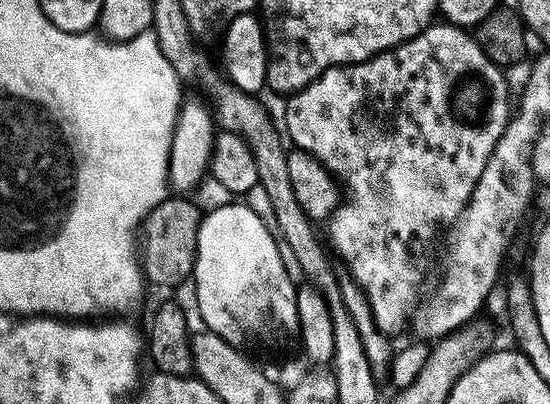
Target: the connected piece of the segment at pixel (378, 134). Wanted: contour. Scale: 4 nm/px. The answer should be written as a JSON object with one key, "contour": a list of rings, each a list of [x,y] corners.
{"contour":[[[433,23],[414,39],[393,49],[387,49],[386,52],[379,53],[368,61],[328,69],[321,77],[309,83],[305,89],[299,89],[287,98],[288,106],[284,109],[284,125],[282,121],[282,129],[287,140],[295,148],[314,155],[314,159],[322,162],[344,188],[343,200],[326,222],[329,241],[327,244],[330,249],[332,244],[331,252],[333,254],[336,252],[344,260],[344,265],[348,268],[345,269],[347,276],[356,281],[360,289],[363,289],[370,303],[370,311],[374,315],[374,323],[383,333],[395,335],[402,332],[404,328],[405,330],[409,328],[410,318],[422,297],[420,284],[427,279],[428,268],[432,265],[432,256],[436,253],[436,240],[451,228],[462,213],[464,206],[471,198],[475,184],[478,183],[482,171],[486,168],[486,161],[490,159],[495,144],[502,138],[514,114],[514,97],[508,94],[508,81],[504,78],[504,73],[505,70],[501,66],[494,64],[484,54],[475,36],[467,28],[447,23]]]}

